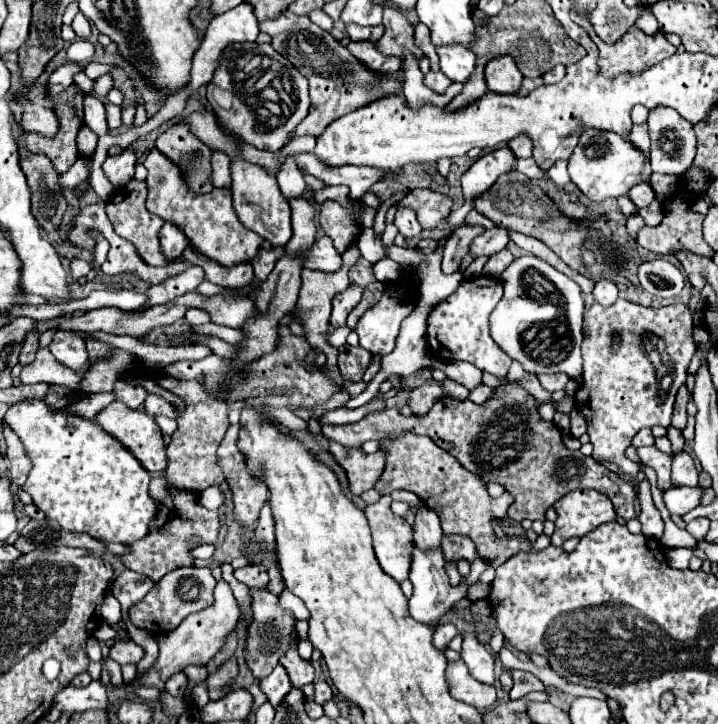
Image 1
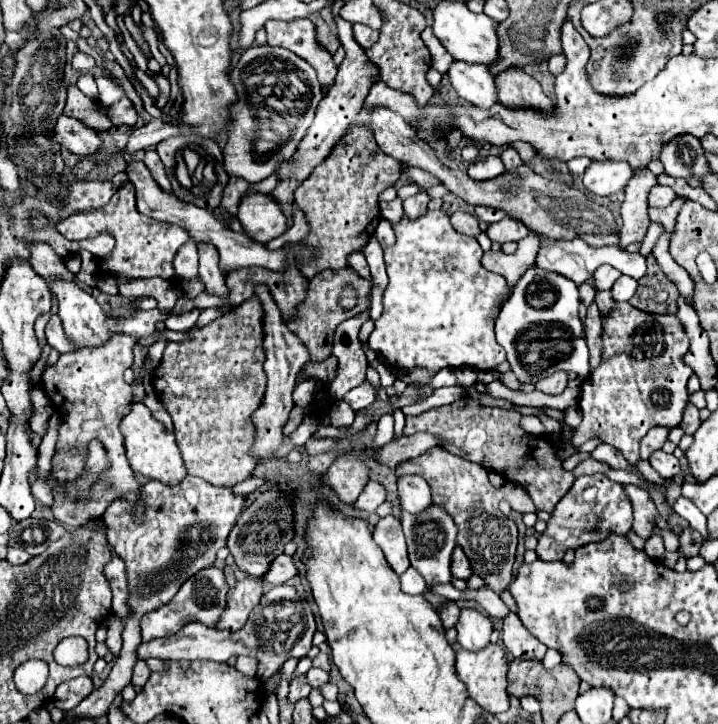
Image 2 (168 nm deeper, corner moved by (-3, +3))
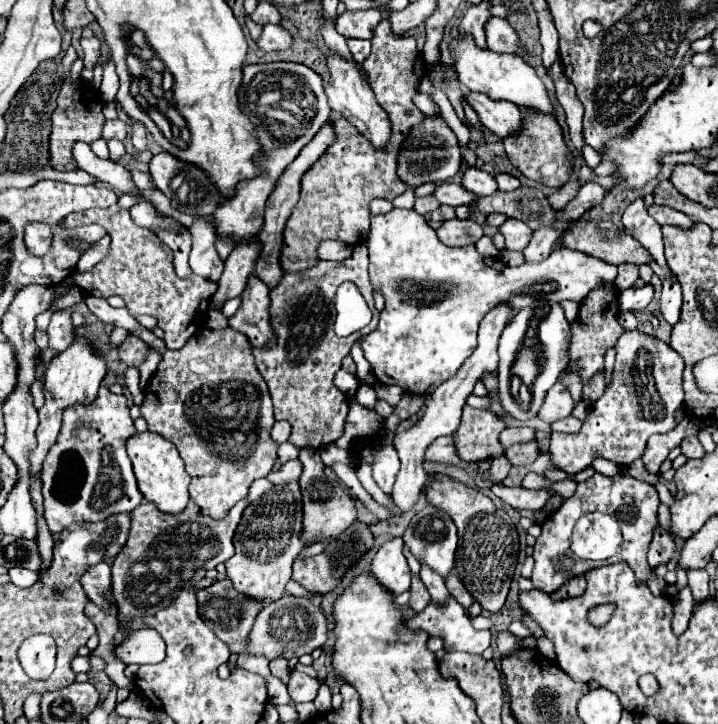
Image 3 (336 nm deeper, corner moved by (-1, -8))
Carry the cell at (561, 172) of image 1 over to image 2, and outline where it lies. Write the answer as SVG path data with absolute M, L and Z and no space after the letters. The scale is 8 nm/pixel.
M571 158L571 160L569 160L569 162L565 162L565 164L567 164L567 168L569 168L569 172L571 172L571 174L581 176L581 174L585 172L587 164L589 164L589 158Z

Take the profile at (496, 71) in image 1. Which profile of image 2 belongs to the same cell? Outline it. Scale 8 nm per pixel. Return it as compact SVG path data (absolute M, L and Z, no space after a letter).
M507 68L495 76L499 102L509 108L553 110L553 102L543 94L539 82L519 68Z

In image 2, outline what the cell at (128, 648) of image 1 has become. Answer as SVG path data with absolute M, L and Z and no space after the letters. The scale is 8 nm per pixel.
M273 586L269 592L263 594L263 600L253 608L247 624L237 632L221 632L199 622L191 622L183 626L181 632L169 638L155 638L149 642L139 644L137 658L149 660L215 660L225 662L235 654L245 654L257 658L259 662L259 678L261 682L269 680L285 660L289 658L303 658L311 650L311 640L315 632L315 618L309 604L295 592L291 586Z

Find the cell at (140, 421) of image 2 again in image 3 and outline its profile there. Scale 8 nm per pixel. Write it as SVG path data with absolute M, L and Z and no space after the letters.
M149 431L137 433L127 443L127 455L133 461L139 491L147 501L151 501L159 511L165 511L165 513L181 513L187 507L189 503L187 487L191 483L191 477L187 475L183 459L179 457L173 443L169 443L157 433L149 433Z

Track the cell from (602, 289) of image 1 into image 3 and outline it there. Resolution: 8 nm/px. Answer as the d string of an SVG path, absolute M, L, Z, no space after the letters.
M645 283L639 289L625 289L619 293L621 311L639 311L645 309L653 299L653 285Z

